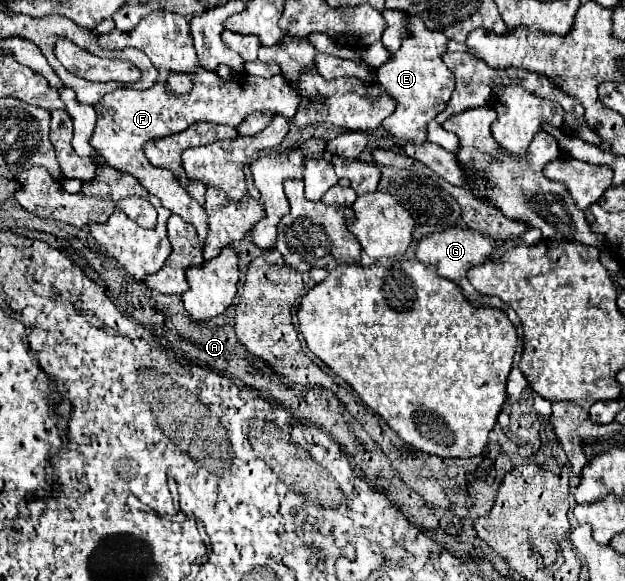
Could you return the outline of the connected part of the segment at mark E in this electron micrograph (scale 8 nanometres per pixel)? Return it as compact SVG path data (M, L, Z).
M411 16L409 36L403 40L395 56L377 68L377 84L381 84L381 90L397 104L393 114L381 124L393 144L399 146L405 140L413 140L415 144L427 142L427 124L445 110L455 86L453 72L441 60L445 50L447 38L441 32L427 30L419 16Z

